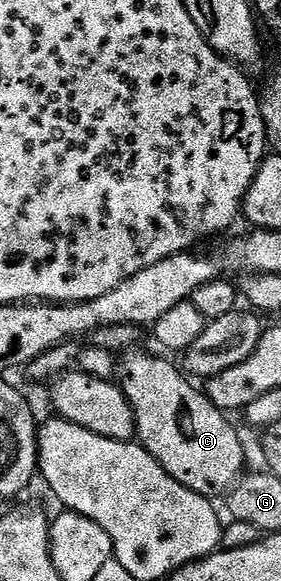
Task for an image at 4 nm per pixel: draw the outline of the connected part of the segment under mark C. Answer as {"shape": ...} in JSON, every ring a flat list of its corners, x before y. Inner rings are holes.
{"shape":[[139,348,124,353,118,359,115,378,135,413,135,432,138,445,142,449,148,450,167,469,168,479,174,480,182,489,192,495,226,495,231,487,239,481,245,470,243,467,243,442,239,439,238,432,231,427,231,422,227,419,230,417,224,411,218,410,200,387,198,390,197,387,191,386,192,379,180,367,179,370,173,363,166,362,163,358,142,354]]}

